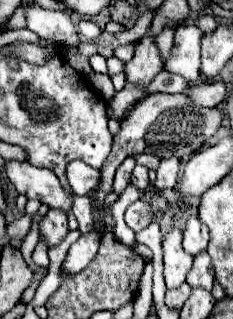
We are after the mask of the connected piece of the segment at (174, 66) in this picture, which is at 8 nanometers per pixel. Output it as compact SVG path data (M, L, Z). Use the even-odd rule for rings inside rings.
M184 24L176 28L176 42L172 48L172 56L166 62L168 72L180 74L188 78L188 82L198 82L200 78L200 42L204 32L194 24Z

